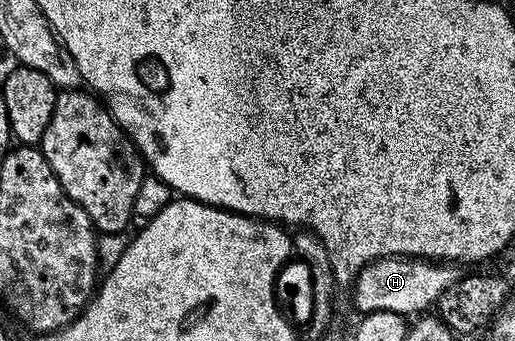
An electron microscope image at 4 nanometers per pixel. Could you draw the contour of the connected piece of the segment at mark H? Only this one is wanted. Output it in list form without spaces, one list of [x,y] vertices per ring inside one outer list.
[[[379,257],[376,261],[368,261],[363,266],[355,281],[355,290],[351,297],[360,309],[360,314],[368,313],[400,313],[402,315],[422,314],[434,306],[435,300],[445,291],[445,287],[453,287],[453,283],[461,276],[454,264],[437,261],[424,261],[417,257]]]

